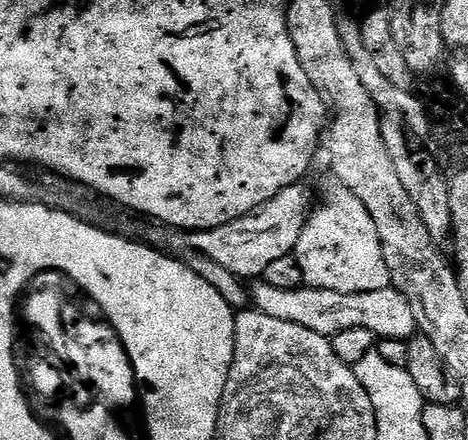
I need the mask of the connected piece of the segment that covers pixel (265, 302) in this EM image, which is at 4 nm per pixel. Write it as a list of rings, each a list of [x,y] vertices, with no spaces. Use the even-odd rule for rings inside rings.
[[[257,281],[251,287],[251,303],[256,310],[267,313],[267,317],[279,317],[279,321],[291,321],[295,325],[303,325],[303,329],[330,337],[343,333],[343,329],[367,329],[378,340],[408,341],[418,334],[417,322],[407,297],[403,297],[403,293],[399,293],[392,285],[378,291],[348,295],[308,285],[302,285],[294,291],[284,291]]]

